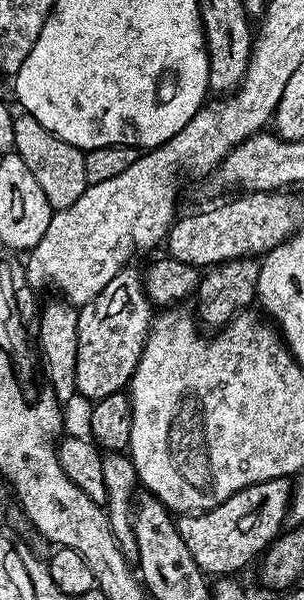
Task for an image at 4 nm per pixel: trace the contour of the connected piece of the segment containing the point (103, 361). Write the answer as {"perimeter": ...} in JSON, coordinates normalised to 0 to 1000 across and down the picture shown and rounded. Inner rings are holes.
{"perimeter":[[[408,447],[306,500],[293,500],[260,517],[253,533],[253,640],[266,665],[342,663],[388,657],[441,627],[464,600],[484,557],[497,552],[503,512],[470,485],[461,452]]]}

